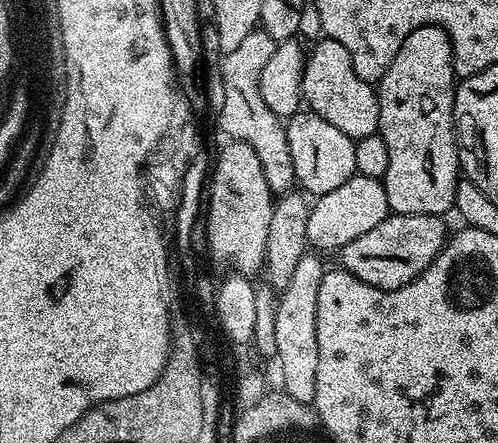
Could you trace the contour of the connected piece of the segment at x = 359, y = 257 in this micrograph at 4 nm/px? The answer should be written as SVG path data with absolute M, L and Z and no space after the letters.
M394 212L383 218L379 226L367 230L367 234L355 238L355 242L347 242L347 246L339 249L340 267L355 278L367 282L367 286L388 292L407 286L415 278L419 278L419 274L423 274L423 270L427 270L427 266L431 266L431 262L435 262L435 258L443 250L447 239L445 222L440 216Z

